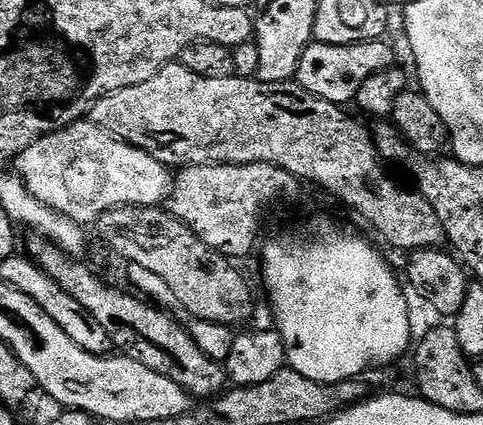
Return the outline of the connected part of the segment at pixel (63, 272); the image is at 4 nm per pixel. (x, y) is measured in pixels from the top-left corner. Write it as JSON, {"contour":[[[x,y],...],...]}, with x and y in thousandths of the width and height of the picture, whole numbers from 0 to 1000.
{"contour":[[[64,558],[56,572],[54,598],[87,633],[93,645],[118,661],[159,718],[176,718],[184,736],[209,774],[230,795],[230,814],[240,828],[265,835],[275,849],[292,849],[317,878],[333,878],[333,887],[350,887],[350,896],[366,896],[387,918],[389,929],[429,944],[451,932],[464,918],[472,899],[464,856],[443,854],[416,821],[408,821],[408,802],[395,798],[395,788],[377,758],[352,751],[337,732],[211,666],[172,614],[157,614],[104,562]]]}

